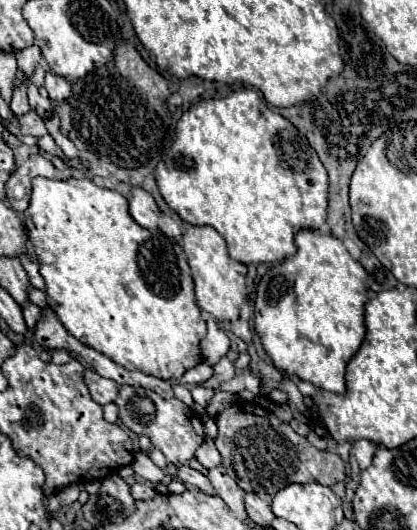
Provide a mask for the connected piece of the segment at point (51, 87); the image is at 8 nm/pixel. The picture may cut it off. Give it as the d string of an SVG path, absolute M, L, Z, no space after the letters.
M46 73L46 91L52 101L66 101L70 97L70 83L66 83L64 77L58 77L54 73Z

